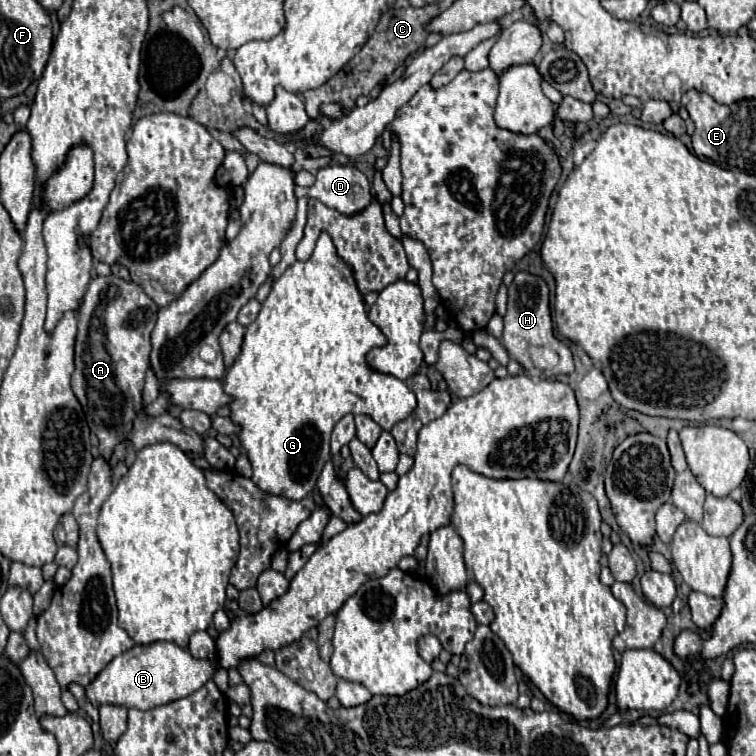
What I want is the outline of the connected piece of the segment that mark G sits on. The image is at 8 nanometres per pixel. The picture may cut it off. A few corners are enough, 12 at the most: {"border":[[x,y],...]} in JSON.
{"border":[[323,231],[229,367],[259,489],[293,501],[347,413],[417,401]]}

